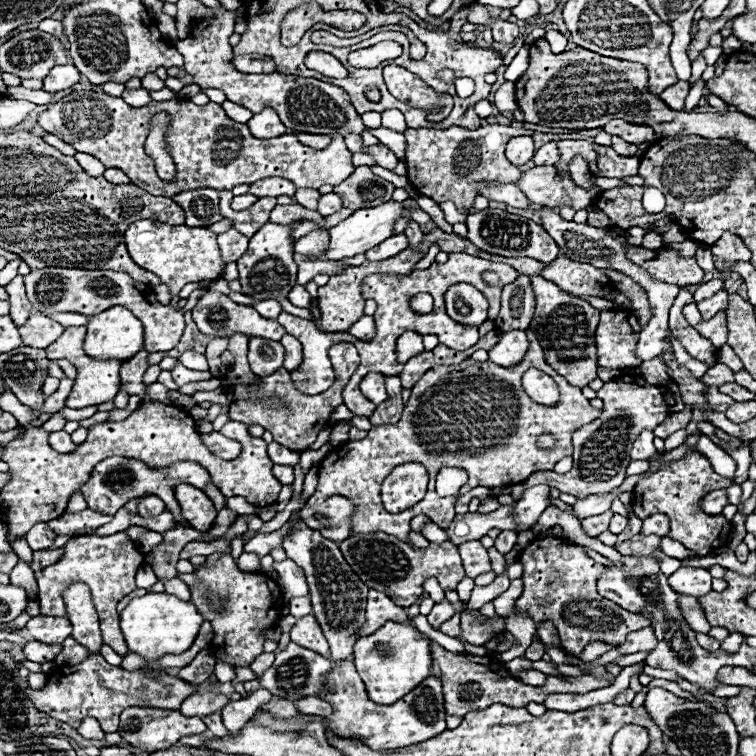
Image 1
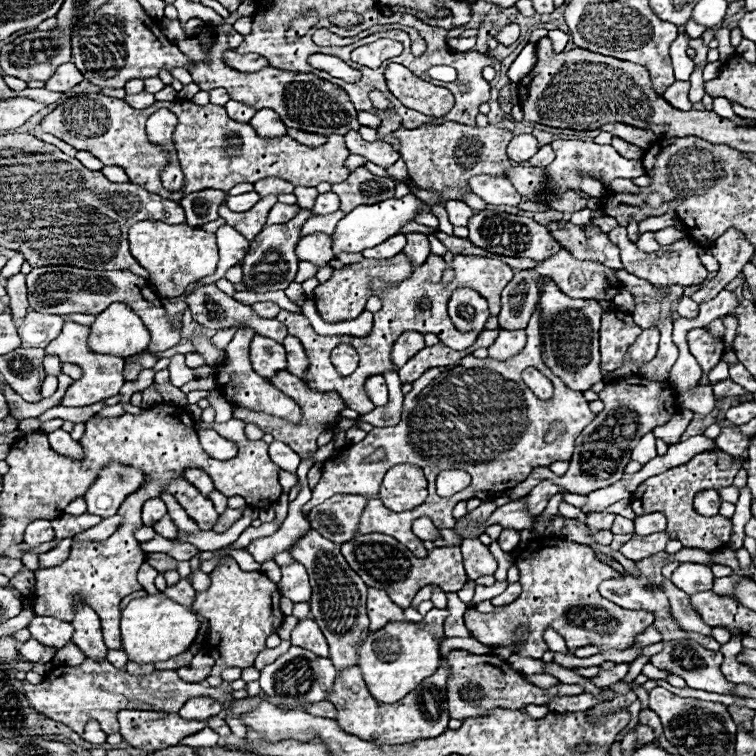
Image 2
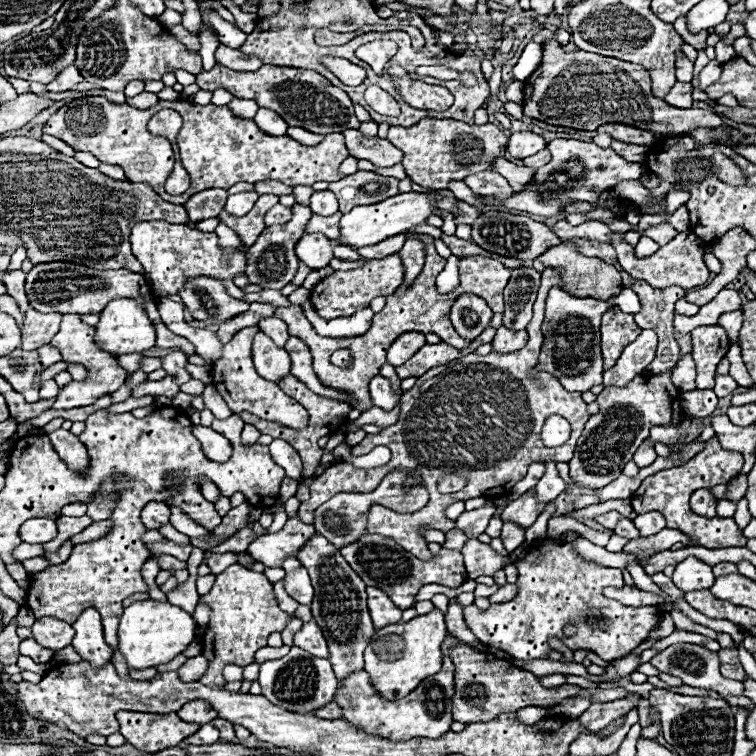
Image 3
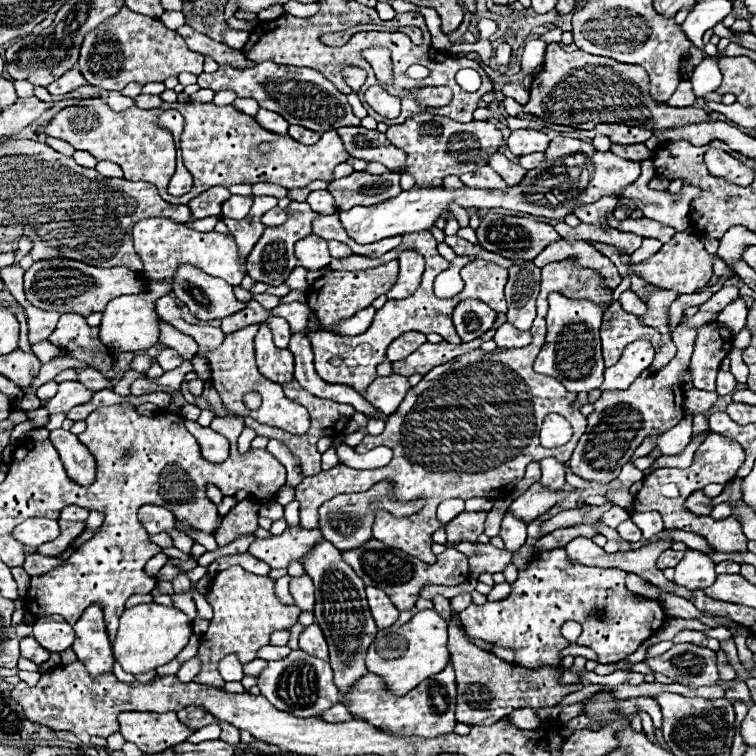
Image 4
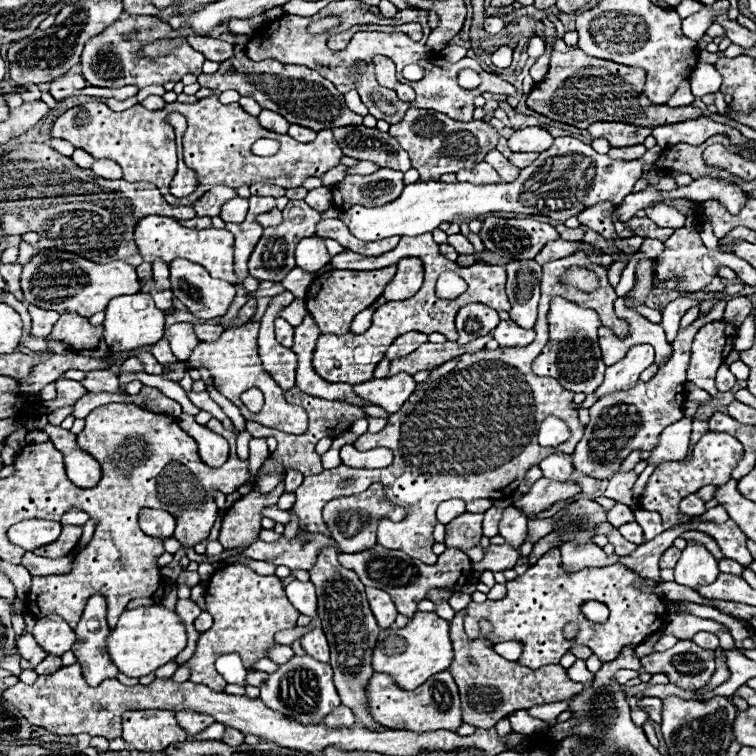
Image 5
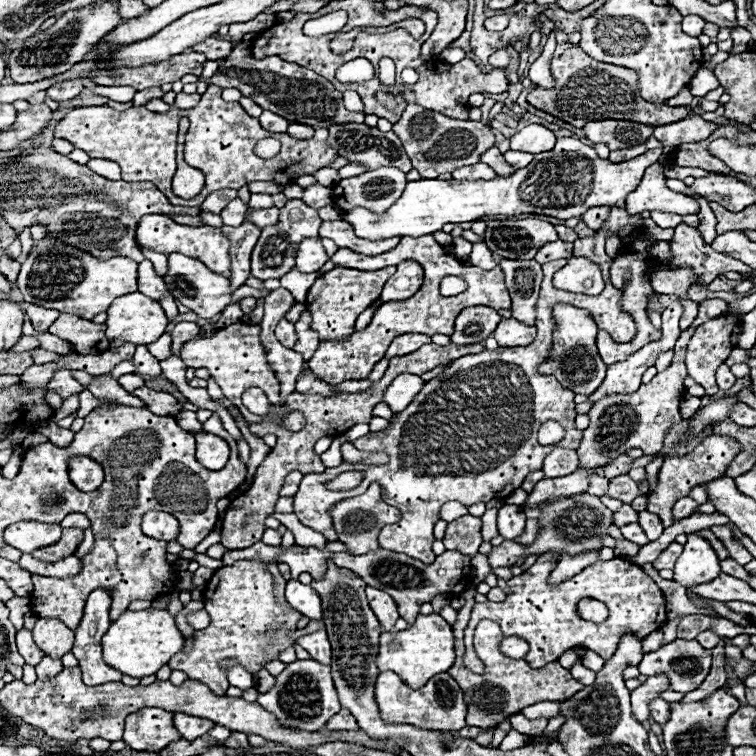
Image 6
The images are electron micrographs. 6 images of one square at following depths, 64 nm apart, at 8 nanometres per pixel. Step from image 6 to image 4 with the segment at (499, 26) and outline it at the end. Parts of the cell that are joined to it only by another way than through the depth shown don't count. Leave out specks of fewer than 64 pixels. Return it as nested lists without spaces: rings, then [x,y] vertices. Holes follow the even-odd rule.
[[[478,19],[478,29],[482,39],[489,39],[498,30],[498,23],[491,19]]]

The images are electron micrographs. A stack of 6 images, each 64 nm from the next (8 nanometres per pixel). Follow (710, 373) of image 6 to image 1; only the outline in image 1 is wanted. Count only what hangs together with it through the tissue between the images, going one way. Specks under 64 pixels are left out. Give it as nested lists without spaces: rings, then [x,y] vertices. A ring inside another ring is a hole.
[[[680,288],[680,294],[676,296],[669,311],[669,328],[672,330],[672,334],[674,332],[678,334],[680,342],[688,350],[688,354],[692,354],[696,360],[700,360],[700,362],[704,362],[708,366],[714,366],[716,360],[718,360],[718,348],[714,348],[708,338],[700,336],[700,332],[694,330],[682,316],[680,308],[690,302],[694,302],[693,295],[688,290]]]

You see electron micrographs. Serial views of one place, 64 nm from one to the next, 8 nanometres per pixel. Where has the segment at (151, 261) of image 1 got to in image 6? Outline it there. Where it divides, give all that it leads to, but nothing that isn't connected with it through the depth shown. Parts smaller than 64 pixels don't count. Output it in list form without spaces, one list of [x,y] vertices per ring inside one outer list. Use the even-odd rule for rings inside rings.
[[[146,214],[146,216],[142,216],[142,220],[138,224],[136,240],[138,240],[140,246],[156,250],[156,252],[162,252],[166,256],[170,252],[182,252],[182,254],[186,254],[190,258],[202,260],[212,272],[220,272],[222,276],[230,276],[228,240],[214,226],[184,226],[184,224],[176,224],[166,214]]]

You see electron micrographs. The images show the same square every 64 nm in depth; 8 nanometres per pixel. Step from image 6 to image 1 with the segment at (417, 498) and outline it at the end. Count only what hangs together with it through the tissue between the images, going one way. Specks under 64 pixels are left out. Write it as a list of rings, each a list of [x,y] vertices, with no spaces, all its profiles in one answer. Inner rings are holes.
[[[528,328],[526,334],[530,340],[530,348],[524,354],[524,360],[512,368],[502,368],[490,360],[474,362],[472,358],[468,358],[462,364],[438,366],[426,372],[414,384],[412,396],[408,398],[398,424],[372,426],[364,440],[342,444],[320,462],[318,488],[306,504],[322,504],[322,500],[334,494],[350,496],[358,504],[352,518],[352,532],[384,532],[414,546],[412,542],[408,542],[410,520],[414,516],[426,514],[440,528],[448,528],[454,520],[456,496],[440,498],[434,492],[434,478],[440,468],[452,466],[466,470],[470,480],[460,490],[460,494],[466,494],[476,486],[514,486],[518,482],[524,482],[530,474],[538,470],[552,470],[558,460],[572,456],[572,432],[596,420],[600,416],[600,410],[592,408],[578,388],[566,384],[566,380],[562,380],[544,362],[544,354],[534,336],[534,330]],[[528,368],[538,368],[554,378],[560,390],[560,400],[556,402],[556,406],[536,404],[522,390],[522,374]],[[542,434],[554,434],[556,446],[550,450],[538,448],[538,438]],[[404,462],[420,462],[426,466],[430,476],[428,496],[420,500],[414,508],[408,508],[400,514],[390,514],[384,510],[382,504],[378,504],[380,484],[392,468]]]

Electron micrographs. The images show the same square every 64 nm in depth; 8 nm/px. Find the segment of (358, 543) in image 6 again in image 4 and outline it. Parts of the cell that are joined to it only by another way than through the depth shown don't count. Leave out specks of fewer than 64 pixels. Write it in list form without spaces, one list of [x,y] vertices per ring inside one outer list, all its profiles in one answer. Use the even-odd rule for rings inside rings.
[[[378,482],[366,492],[338,494],[332,500],[328,500],[326,504],[322,504],[322,508],[318,510],[320,530],[322,530],[324,538],[328,542],[332,542],[338,550],[354,550],[372,538],[372,524],[374,524],[376,510],[388,510],[392,516],[402,518],[402,516],[410,516],[410,514],[418,512],[418,508],[422,508],[422,500],[418,500],[414,504],[412,502],[402,504],[402,502],[392,498],[392,484],[390,482]]]

